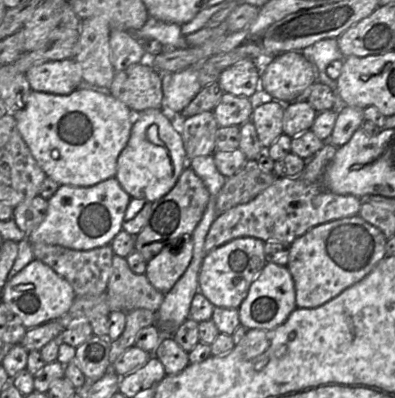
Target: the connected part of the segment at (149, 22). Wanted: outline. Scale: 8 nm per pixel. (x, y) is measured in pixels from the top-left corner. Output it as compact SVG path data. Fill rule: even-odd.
M148 17L143 27L138 31L132 32L136 38L155 39L160 42L165 49L187 48L185 36L181 33L181 25L176 23L167 23Z

